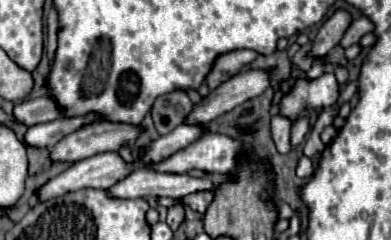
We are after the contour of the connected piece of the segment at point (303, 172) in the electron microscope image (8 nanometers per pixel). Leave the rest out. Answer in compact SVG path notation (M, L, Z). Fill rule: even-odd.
M302 156L296 167L296 175L299 178L308 178L313 174L312 159L306 156Z

